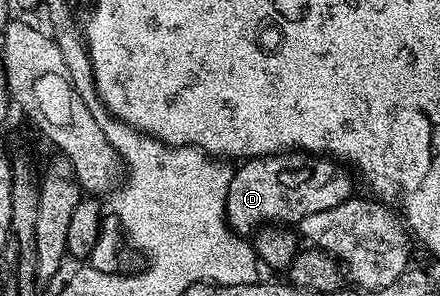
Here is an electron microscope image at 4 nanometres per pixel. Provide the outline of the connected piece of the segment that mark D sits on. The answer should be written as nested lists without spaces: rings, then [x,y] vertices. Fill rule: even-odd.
[[[257,156],[239,163],[234,168],[234,177],[226,195],[226,223],[238,234],[253,233],[269,224],[297,226],[310,214],[332,210],[332,206],[340,206],[355,195],[355,177],[350,177],[341,163],[330,158],[315,160],[318,161],[311,166],[310,173],[303,180],[294,180],[291,184],[286,184],[282,177],[282,164],[278,156]]]

